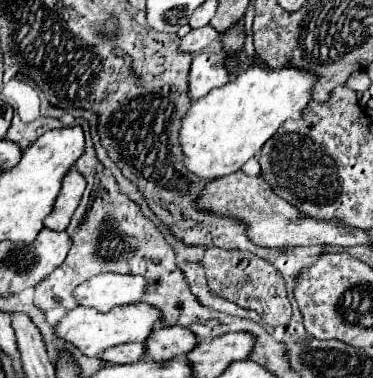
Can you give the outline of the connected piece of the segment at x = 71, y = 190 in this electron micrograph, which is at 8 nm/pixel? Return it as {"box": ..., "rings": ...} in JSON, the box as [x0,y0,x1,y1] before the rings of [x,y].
{"box":[44,170,84,230],"rings":[[[70,170],[70,174],[64,176],[62,188],[56,196],[52,212],[44,218],[44,226],[50,230],[66,230],[80,198],[84,192],[84,178],[80,178],[80,172]]]}

